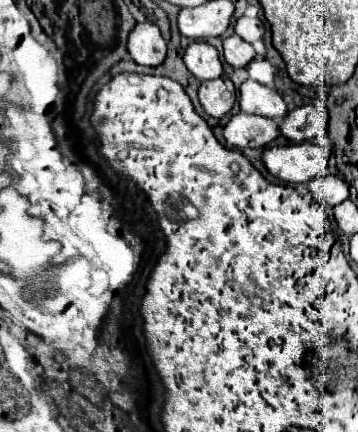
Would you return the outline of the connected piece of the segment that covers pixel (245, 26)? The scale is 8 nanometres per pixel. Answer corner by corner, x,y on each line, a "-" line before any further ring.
240,17
240,19
236,19
236,23
232,27
234,27
234,33
248,43
262,39
262,35
264,35
264,25
260,19

